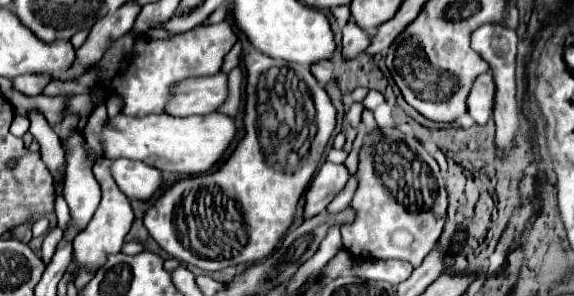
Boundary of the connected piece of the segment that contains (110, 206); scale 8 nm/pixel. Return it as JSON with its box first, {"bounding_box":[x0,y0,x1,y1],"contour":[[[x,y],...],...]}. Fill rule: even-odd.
{"bounding_box":[74,157,134,269],"contour":[[[100,157],[94,163],[92,171],[96,173],[96,181],[100,183],[100,189],[102,189],[102,201],[100,201],[98,211],[94,213],[94,217],[86,225],[86,229],[74,239],[74,253],[76,253],[76,259],[78,259],[78,267],[88,265],[88,267],[98,269],[98,267],[104,265],[108,255],[114,255],[122,249],[124,237],[132,227],[134,213],[132,213],[132,207],[130,207],[130,199],[116,187],[116,183],[110,177],[110,159]]]}

